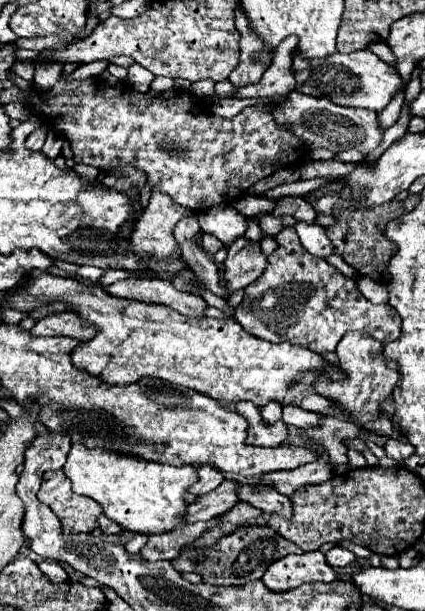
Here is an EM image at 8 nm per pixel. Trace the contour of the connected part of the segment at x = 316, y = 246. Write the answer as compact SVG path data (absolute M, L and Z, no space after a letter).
M299 221L295 225L295 231L303 243L303 247L315 255L315 257L321 257L321 259L327 259L329 255L333 255L333 247L329 243L329 237L327 237L327 231L325 227L321 225L309 225L309 223L303 223Z

